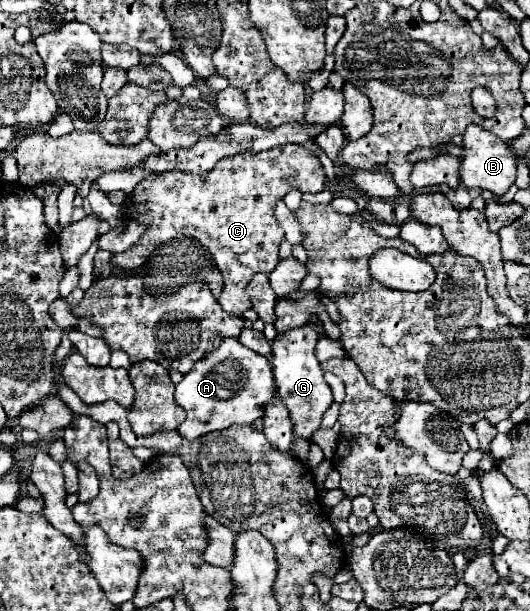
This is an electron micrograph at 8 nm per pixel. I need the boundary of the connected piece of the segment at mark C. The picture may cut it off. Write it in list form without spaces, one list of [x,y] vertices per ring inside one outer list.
[[[282,144],[266,152],[258,154],[236,154],[230,158],[220,160],[214,170],[204,172],[204,174],[184,174],[184,172],[164,172],[160,176],[148,178],[142,184],[136,186],[134,198],[138,202],[144,202],[148,212],[140,218],[138,222],[146,224],[148,230],[144,236],[126,252],[114,254],[112,264],[122,264],[114,266],[118,272],[128,272],[130,268],[140,268],[144,264],[166,264],[166,274],[182,274],[182,260],[192,260],[194,252],[208,250],[214,258],[214,264],[224,276],[224,290],[220,294],[222,308],[232,314],[242,314],[246,312],[252,304],[244,292],[246,284],[256,272],[270,272],[274,264],[278,264],[278,244],[284,238],[284,232],[278,228],[274,216],[274,204],[284,198],[288,190],[300,190],[300,192],[322,192],[326,188],[326,172],[320,164],[320,160],[306,150],[300,144]]]

